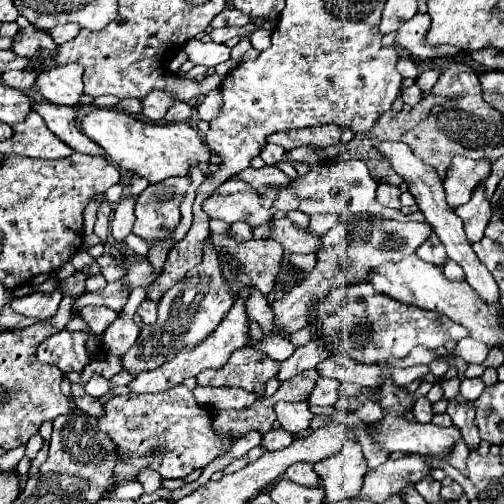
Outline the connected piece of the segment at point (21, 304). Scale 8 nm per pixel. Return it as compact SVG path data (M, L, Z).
M58 290L54 292L32 292L22 298L14 298L10 302L10 308L14 314L36 318L36 320L48 320L56 314L58 304L62 300L62 294Z

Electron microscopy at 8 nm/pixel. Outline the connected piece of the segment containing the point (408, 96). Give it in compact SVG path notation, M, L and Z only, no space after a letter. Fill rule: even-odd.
M414 84L414 86L410 86L410 88L404 88L400 98L402 98L402 102L404 102L404 104L414 106L418 100L422 100L422 92L420 92L420 88Z

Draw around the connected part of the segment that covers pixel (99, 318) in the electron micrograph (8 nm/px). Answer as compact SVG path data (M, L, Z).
M86 308L86 312L82 312L82 318L88 322L92 334L102 336L104 330L116 320L116 312L110 308Z

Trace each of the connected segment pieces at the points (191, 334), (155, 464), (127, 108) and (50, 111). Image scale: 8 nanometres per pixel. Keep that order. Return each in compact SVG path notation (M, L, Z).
M212 238L204 242L204 258L194 270L196 274L184 276L162 296L162 300L158 302L158 322L144 326L140 330L136 344L124 356L120 356L122 370L134 376L146 370L154 370L164 362L172 360L182 348L200 344L218 328L220 320L232 306L232 294L224 286L224 278L218 268Z
M180 384L178 388L170 388L160 394L126 394L126 396L116 396L110 398L104 404L104 414L96 418L98 428L108 434L108 438L114 442L116 450L122 452L122 460L114 466L114 484L128 484L138 480L138 474L142 470L154 470L162 478L186 478L192 470L204 468L210 464L216 456L224 454L232 442L228 438L218 438L212 432L212 422L210 422L210 412L206 408L200 408L192 396L192 392Z
M126 98L126 100L120 100L118 108L122 108L124 112L130 112L130 114L142 114L142 100L138 98Z
M40 102L34 106L34 110L44 118L46 126L62 140L66 142L74 152L82 152L82 154L90 154L90 156L102 156L106 158L108 162L110 156L98 146L94 144L90 138L86 138L82 132L80 132L76 122L74 122L74 108L72 106L56 106L56 104L50 104L50 102Z

